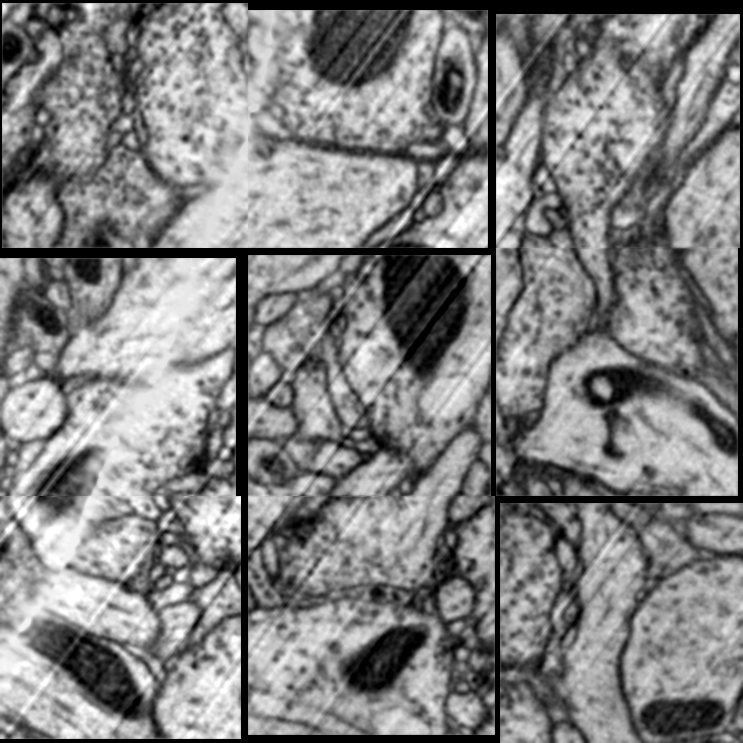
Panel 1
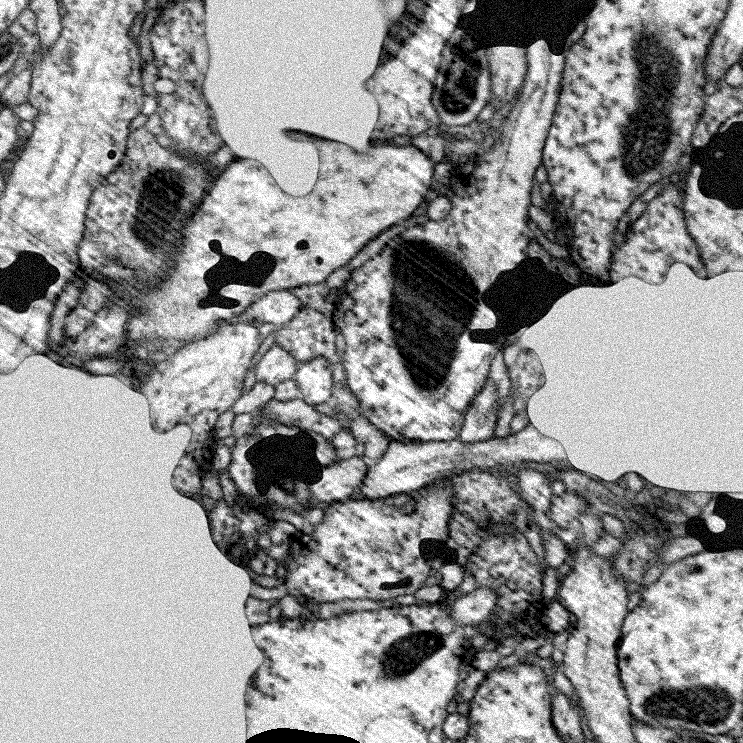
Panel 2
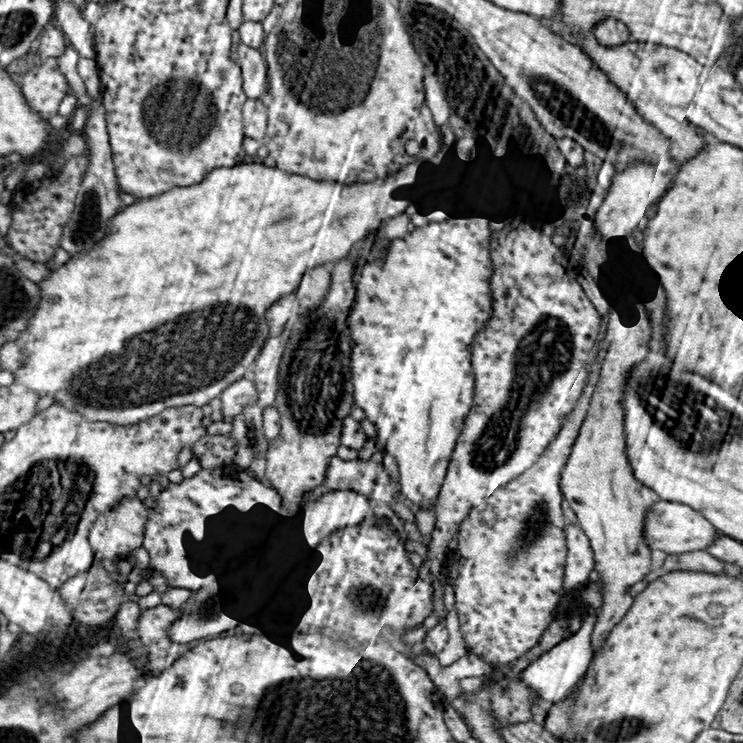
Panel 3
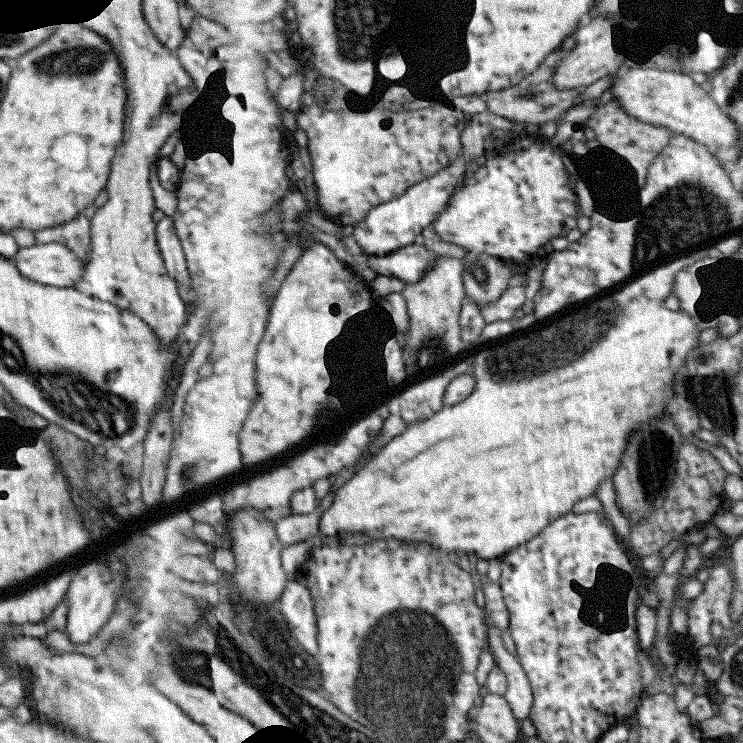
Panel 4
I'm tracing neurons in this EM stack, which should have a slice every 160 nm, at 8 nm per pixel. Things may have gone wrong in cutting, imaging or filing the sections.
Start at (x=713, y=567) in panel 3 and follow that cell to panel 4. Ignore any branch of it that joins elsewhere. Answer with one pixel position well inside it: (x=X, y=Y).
(x=77, y=233)

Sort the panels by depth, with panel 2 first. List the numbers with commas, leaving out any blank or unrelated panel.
2, 1, 4, 3

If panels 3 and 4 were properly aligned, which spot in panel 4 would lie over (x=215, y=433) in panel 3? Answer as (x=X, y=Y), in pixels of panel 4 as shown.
(x=527, y=299)

